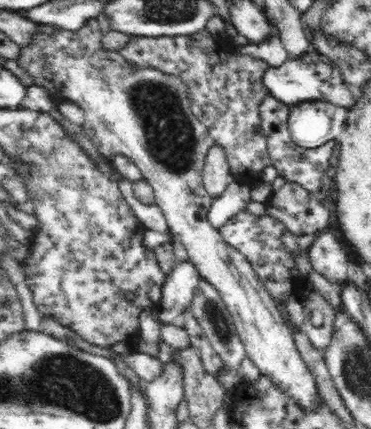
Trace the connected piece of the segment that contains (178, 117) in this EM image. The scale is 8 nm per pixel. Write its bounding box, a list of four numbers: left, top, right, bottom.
[18,19,319,411]

